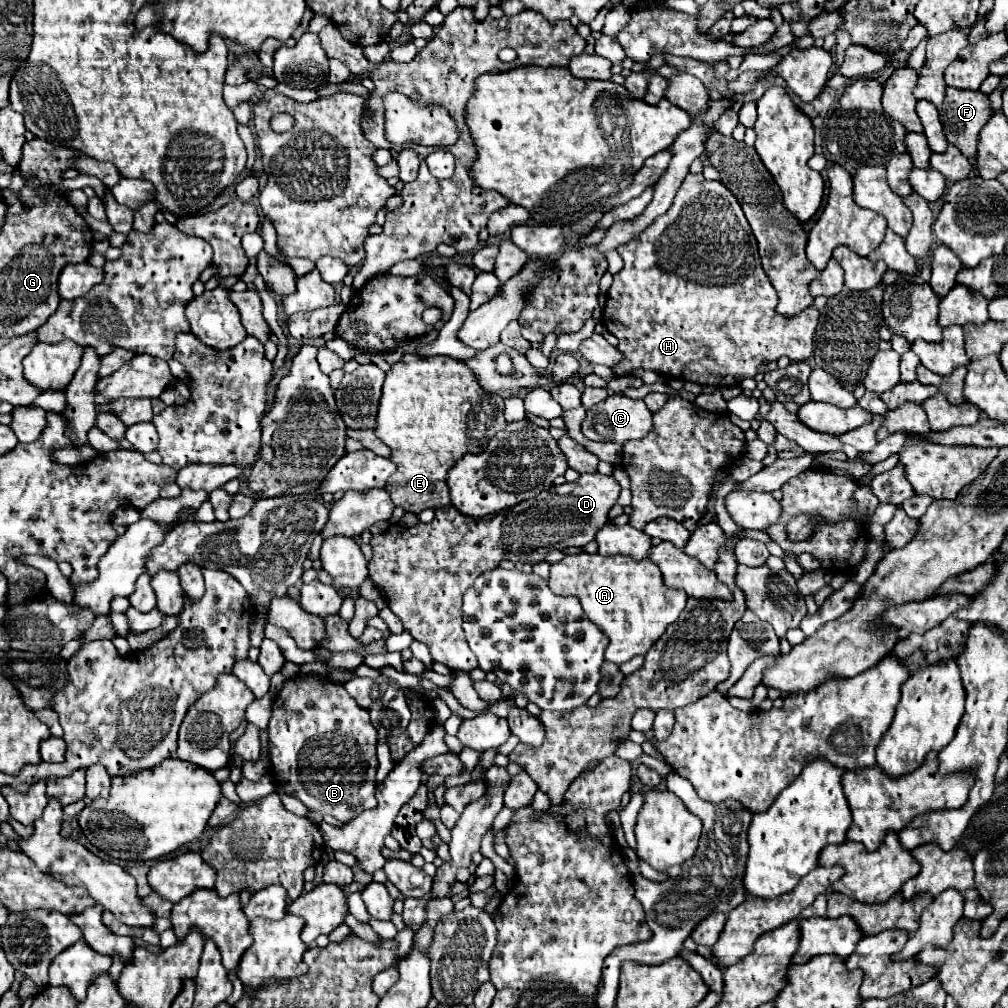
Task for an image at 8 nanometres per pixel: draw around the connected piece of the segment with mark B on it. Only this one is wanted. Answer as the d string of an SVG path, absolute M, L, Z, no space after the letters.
M291 678L279 692L273 714L269 720L269 752L273 760L271 776L283 790L297 796L309 810L319 814L331 814L339 822L351 820L363 810L375 808L375 772L377 772L377 732L369 720L369 714L357 706L357 702L345 692L345 686L333 680L319 678Z

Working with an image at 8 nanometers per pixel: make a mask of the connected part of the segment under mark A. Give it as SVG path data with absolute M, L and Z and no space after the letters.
M587 552L565 556L561 562L551 564L549 588L555 594L579 598L587 618L593 620L593 624L597 624L603 630L603 634L609 638L609 644L605 648L605 660L613 664L623 664L637 654L645 654L665 634L667 626L679 618L687 602L685 592L665 588L661 580L661 570L649 558L635 560L631 556L599 556Z

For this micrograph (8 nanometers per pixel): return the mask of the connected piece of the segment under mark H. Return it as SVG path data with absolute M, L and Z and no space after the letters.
M687 174L681 188L677 190L677 196L673 200L673 206L659 216L641 236L637 236L637 240L631 240L629 244L623 244L621 248L617 248L619 256L623 258L623 268L621 272L617 272L613 276L613 284L607 292L607 304L603 310L603 324L607 326L607 330L619 338L619 350L625 354L625 364L617 366L617 372L629 372L633 368L643 368L643 370L653 370L657 374L665 374L671 378L679 378L679 380L691 380L697 382L701 386L735 386L743 380L743 378L753 378L757 374L757 366L761 362L771 362L771 360L779 360L781 356L789 356L793 362L805 362L811 354L813 354L813 332L817 328L819 322L819 310L815 306L805 308L803 312L795 314L795 316L783 316L779 314L777 308L777 292L773 288L773 284L769 282L765 270L761 268L761 256L757 250L757 240L749 228L749 222L739 206L739 202L735 200L735 196L721 184L721 182L707 182L701 174Z

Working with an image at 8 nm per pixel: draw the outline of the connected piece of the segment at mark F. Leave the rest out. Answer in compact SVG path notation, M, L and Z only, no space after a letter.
M947 88L945 102L939 108L941 124L949 144L957 146L969 160L973 160L977 154L979 130L993 114L995 110L985 94L957 88Z

